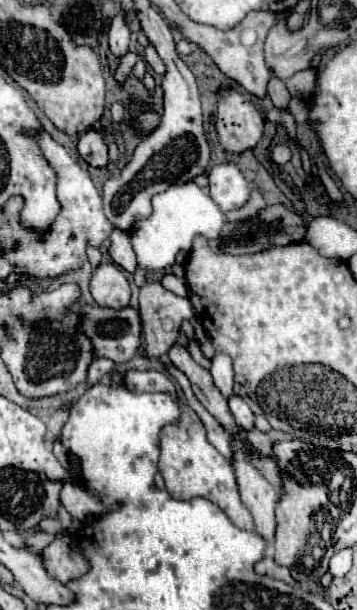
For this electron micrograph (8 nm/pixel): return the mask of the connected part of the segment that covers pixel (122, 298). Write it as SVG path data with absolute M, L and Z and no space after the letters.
M101 263L93 271L89 289L97 305L111 309L127 307L131 297L131 287L127 283L125 271L115 263Z

